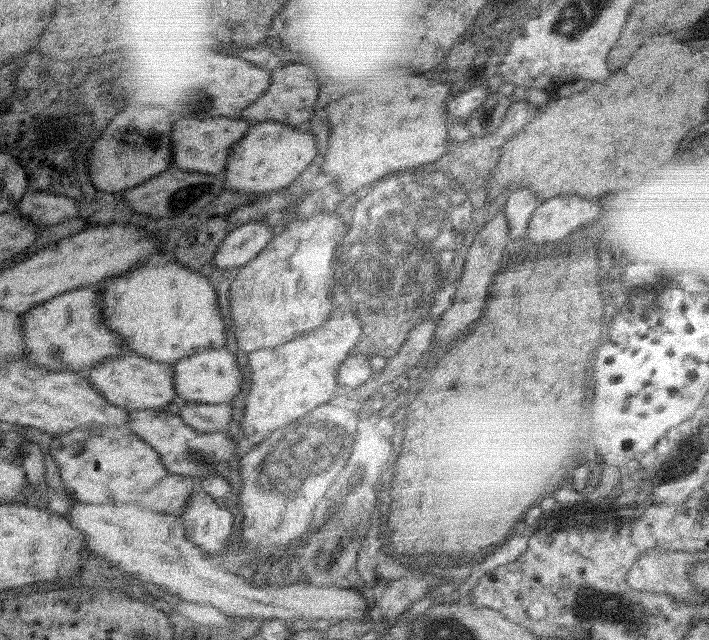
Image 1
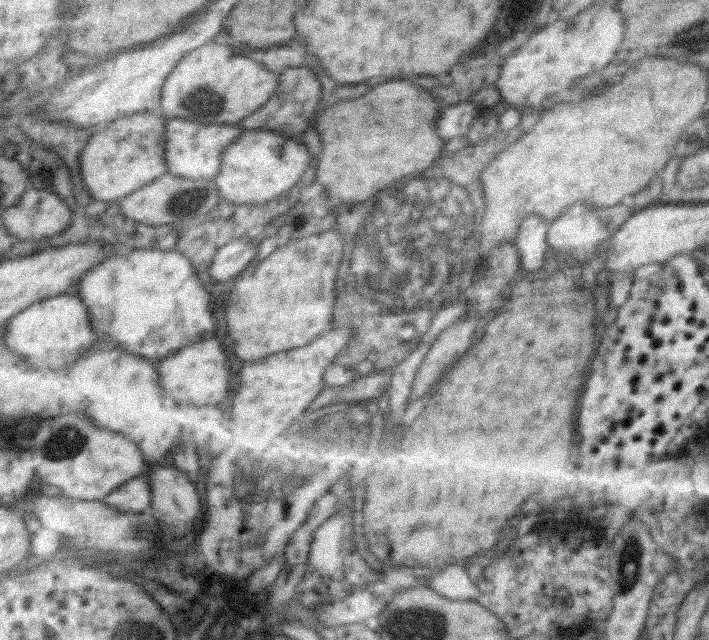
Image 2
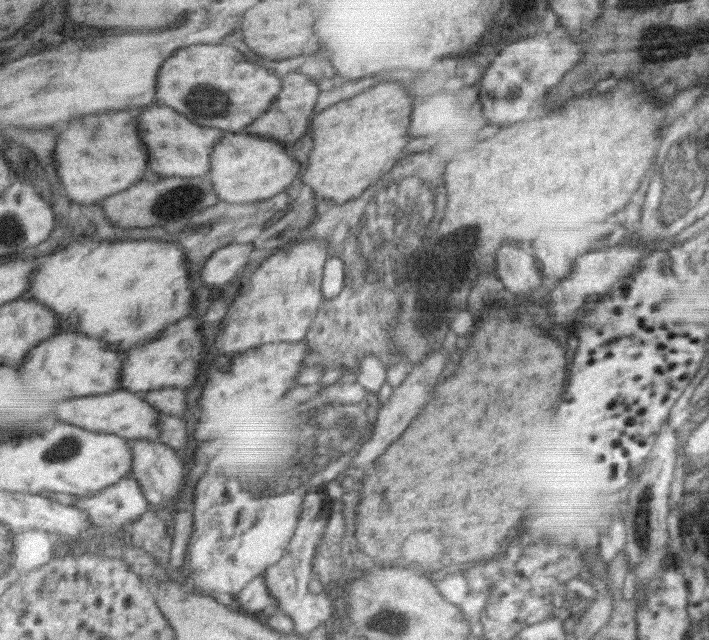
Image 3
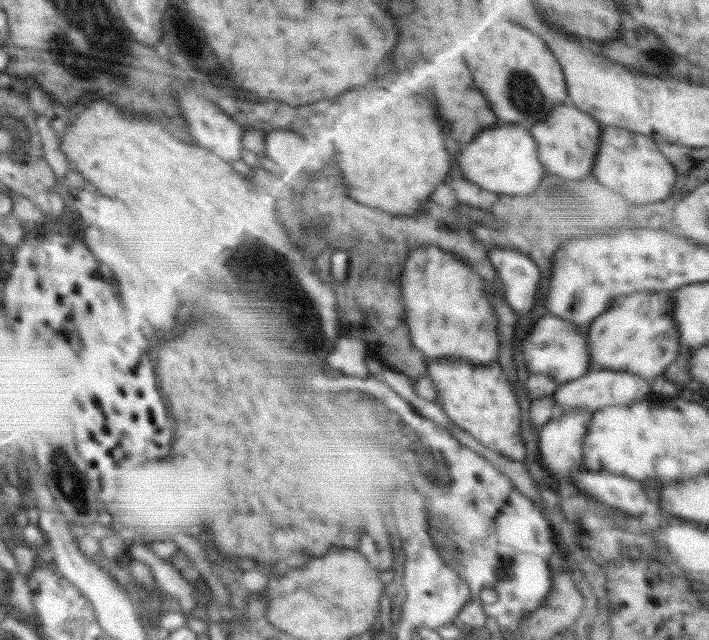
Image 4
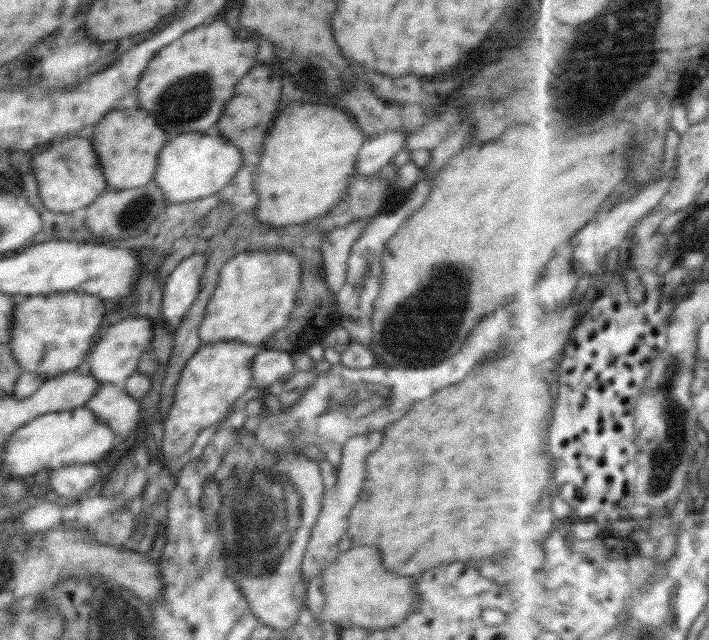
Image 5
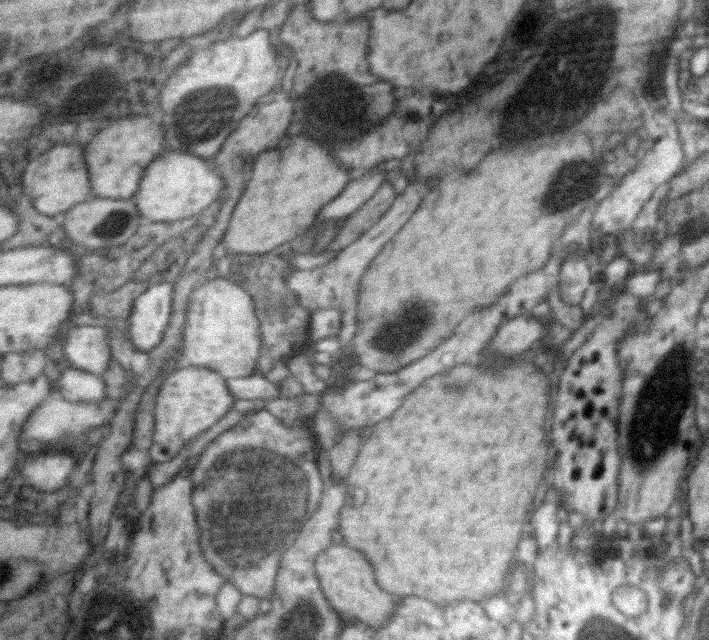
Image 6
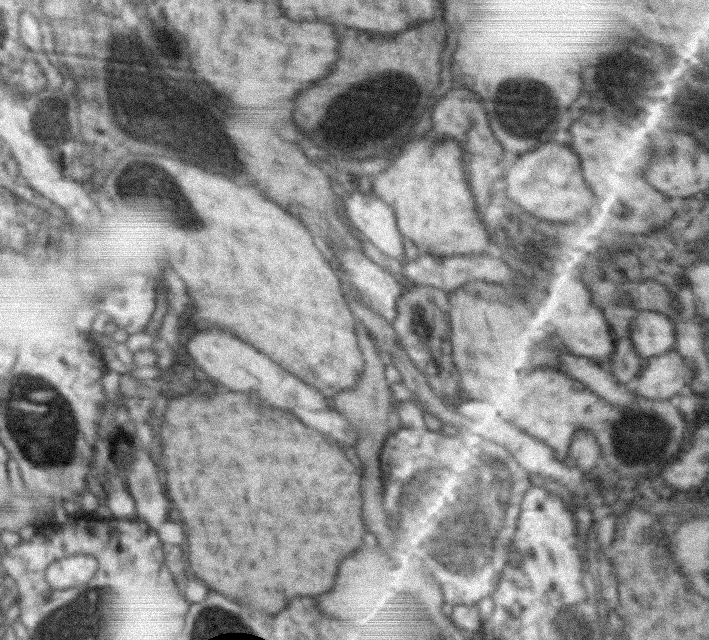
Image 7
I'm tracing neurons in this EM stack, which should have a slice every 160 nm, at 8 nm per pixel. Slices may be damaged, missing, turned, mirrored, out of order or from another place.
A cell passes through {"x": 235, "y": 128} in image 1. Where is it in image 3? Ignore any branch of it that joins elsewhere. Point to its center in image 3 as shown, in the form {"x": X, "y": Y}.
{"x": 177, "y": 143}

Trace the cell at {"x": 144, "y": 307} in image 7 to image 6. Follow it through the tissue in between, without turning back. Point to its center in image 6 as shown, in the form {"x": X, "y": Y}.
{"x": 573, "y": 277}

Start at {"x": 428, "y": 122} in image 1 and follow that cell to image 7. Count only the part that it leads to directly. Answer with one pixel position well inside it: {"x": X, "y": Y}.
{"x": 430, "y": 200}

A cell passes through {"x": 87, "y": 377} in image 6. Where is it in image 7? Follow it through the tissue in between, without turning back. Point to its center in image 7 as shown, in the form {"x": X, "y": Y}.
{"x": 662, "y": 378}

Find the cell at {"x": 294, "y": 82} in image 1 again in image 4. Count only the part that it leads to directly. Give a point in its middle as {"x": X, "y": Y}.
{"x": 468, "y": 111}

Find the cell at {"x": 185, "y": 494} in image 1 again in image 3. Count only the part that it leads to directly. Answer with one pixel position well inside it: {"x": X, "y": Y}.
{"x": 117, "y": 507}

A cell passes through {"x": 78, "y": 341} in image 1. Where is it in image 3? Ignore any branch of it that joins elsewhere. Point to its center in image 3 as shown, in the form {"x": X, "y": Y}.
{"x": 5, "y": 333}

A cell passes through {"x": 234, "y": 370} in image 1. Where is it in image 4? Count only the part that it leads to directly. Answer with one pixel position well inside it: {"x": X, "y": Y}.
{"x": 548, "y": 346}

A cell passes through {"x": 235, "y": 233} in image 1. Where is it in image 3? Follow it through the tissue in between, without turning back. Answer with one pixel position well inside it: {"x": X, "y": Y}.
{"x": 223, "y": 266}

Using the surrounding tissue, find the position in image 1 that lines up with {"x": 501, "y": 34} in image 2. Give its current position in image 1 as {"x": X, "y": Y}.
{"x": 492, "y": 32}

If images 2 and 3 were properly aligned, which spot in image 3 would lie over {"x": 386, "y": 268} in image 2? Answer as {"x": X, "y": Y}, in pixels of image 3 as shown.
{"x": 373, "y": 256}

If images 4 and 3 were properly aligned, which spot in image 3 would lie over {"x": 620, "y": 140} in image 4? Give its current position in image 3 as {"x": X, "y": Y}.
{"x": 91, "y": 129}

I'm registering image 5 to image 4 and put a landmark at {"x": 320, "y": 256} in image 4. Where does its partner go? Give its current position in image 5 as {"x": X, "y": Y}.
{"x": 395, "y": 261}

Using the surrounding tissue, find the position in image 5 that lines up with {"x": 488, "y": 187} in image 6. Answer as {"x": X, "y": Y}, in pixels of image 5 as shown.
{"x": 487, "y": 183}

